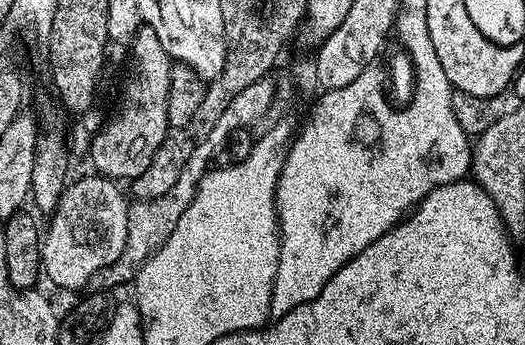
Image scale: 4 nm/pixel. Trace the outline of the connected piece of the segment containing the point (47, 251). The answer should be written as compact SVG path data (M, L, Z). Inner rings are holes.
M91 174L83 180L67 183L58 200L58 208L49 217L50 229L42 238L42 272L58 288L86 288L90 279L100 270L112 266L124 250L130 237L130 209L127 197L117 183L99 174Z

